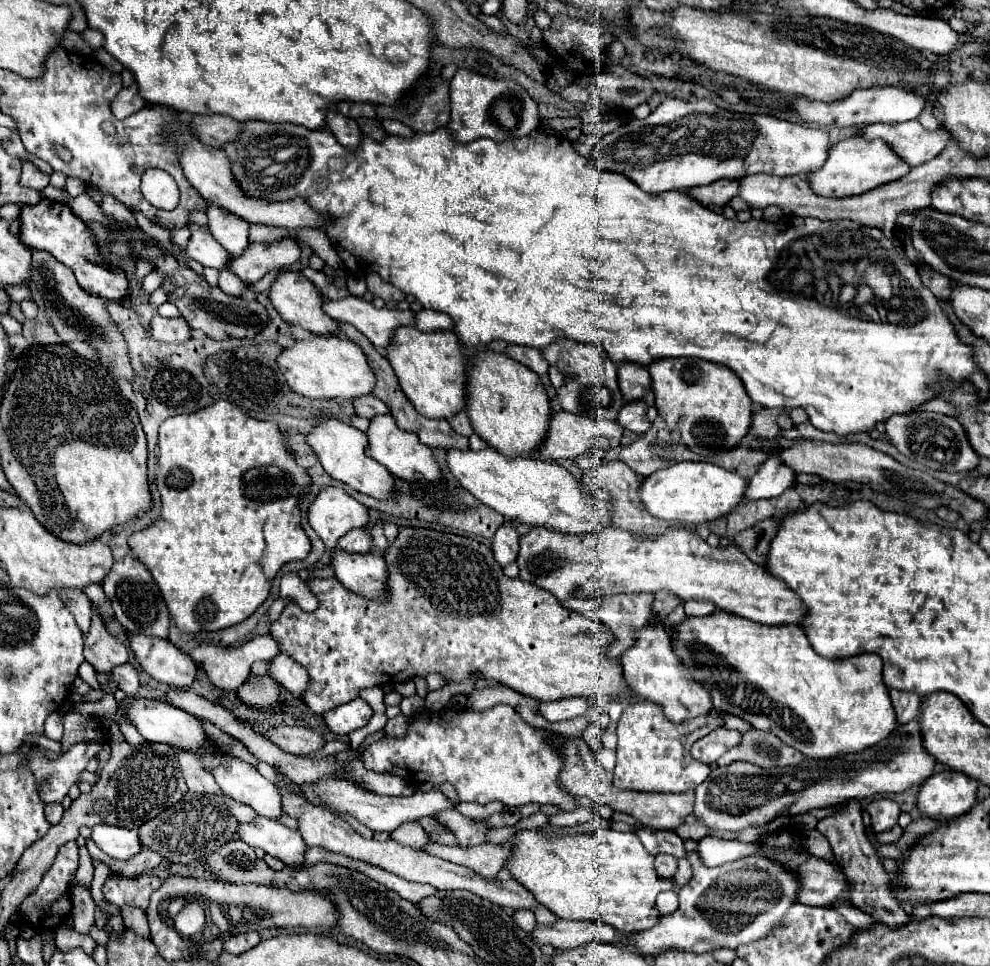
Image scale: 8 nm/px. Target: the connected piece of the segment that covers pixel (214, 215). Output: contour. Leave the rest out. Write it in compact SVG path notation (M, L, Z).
M213 204L207 206L207 218L213 238L223 248L227 248L231 256L241 256L249 246L249 222L245 222L243 218L235 218L227 210Z

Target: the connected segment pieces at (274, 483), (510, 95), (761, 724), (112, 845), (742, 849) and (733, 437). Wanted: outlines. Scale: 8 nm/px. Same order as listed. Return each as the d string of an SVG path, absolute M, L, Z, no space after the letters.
M217 400L211 406L205 406L193 414L183 414L183 416L173 416L167 418L161 428L159 428L159 472L157 472L157 488L163 496L163 516L151 524L149 528L131 534L129 546L131 554L139 558L153 574L165 602L169 608L171 618L183 632L211 632L211 630L223 630L229 626L235 626L249 618L269 596L273 578L277 570L291 562L291 560L305 560L309 550L311 550L311 540L307 538L305 530L301 528L301 508L299 508L299 498L307 492L311 484L311 476L305 468L301 468L295 462L295 456L289 452L285 438L275 422L263 422L247 416L241 412L235 404L227 400Z
M457 70L451 86L449 86L449 98L451 98L451 120L447 124L447 130L451 130L453 138L457 142L473 142L477 138L493 138L495 142L505 140L517 140L533 132L539 124L537 104L533 98L513 80L493 80L487 76L481 76L471 70Z
M723 610L701 618L687 616L675 632L673 650L695 680L711 690L717 710L735 714L753 728L775 734L809 760L857 754L877 746L897 728L897 716L883 682L881 658L877 654L859 654L843 660L827 660L813 650L801 626L765 626Z
M97 824L91 828L91 838L105 854L115 860L131 860L141 852L141 840L137 830Z
M705 836L697 844L697 854L701 856L701 862L709 868L713 866L723 866L727 862L735 862L737 858L745 858L749 854L761 852L759 842L727 842L719 840L715 836Z
M665 358L649 366L655 406L671 432L679 432L685 446L701 456L711 456L735 448L749 432L751 398L747 398L741 378L727 366L699 358Z

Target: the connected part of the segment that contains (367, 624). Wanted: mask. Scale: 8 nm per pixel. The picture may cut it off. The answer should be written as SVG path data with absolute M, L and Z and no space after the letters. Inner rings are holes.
M401 528L399 536L395 538L395 542L389 546L389 550L385 552L385 562L389 566L389 602L387 604L377 604L371 600L365 600L349 590L345 590L345 586L341 586L341 582L337 582L335 578L329 580L309 580L307 586L311 588L311 592L319 598L319 608L315 612L303 612L297 602L291 602L281 616L277 618L277 622L273 622L271 626L271 636L275 636L275 640L279 642L281 650L287 652L289 656L293 656L299 664L303 664L309 672L309 686L303 694L305 704L315 712L315 714L325 714L345 702L351 702L359 696L361 688L371 688L371 686L393 686L397 682L405 682L411 680L415 676L427 676L431 672L441 672L447 676L449 682L461 682L465 678L469 678L475 672L481 672L483 678L501 682L525 696L531 696L535 700L563 700L569 696L583 696L583 698L607 698L607 700L621 700L621 698L629 698L633 696L631 690L625 686L623 674L621 674L621 664L617 658L609 656L609 644L615 640L613 632L609 630L609 626L605 626L603 622L599 622L597 618L587 618L579 612L567 610L559 604L557 598L553 598L553 594L549 594L547 590L541 590L539 586L533 586L529 582L521 582L519 578L507 578L501 570L501 566L495 562L491 550L473 540L473 538L465 538L465 536L455 536L455 534L443 534L437 530L425 530L425 528ZM407 670L407 676L395 676L399 672Z

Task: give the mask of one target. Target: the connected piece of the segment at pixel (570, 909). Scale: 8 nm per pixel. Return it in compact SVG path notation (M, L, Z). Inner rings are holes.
M603 828L561 838L545 838L541 832L519 830L515 834L515 852L505 868L509 868L513 878L555 916L565 920L603 922L617 932L652 928L660 917L655 908L657 894L675 888L673 878L659 876L655 870L655 856L641 846L635 834ZM625 896L633 896L633 900L625 904Z

